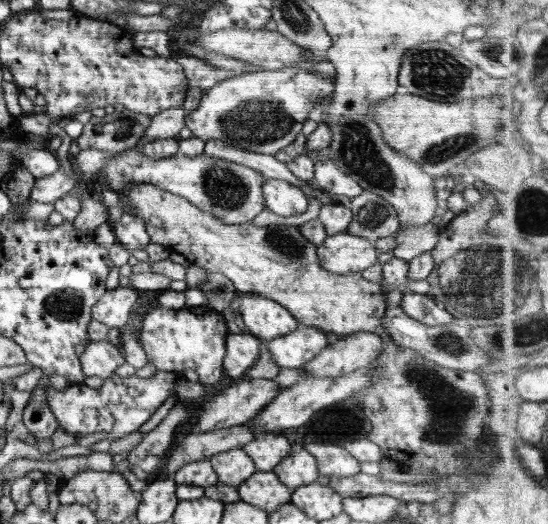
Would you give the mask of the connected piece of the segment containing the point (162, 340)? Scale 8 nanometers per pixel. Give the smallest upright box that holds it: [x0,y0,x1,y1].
[141,306,234,384]

